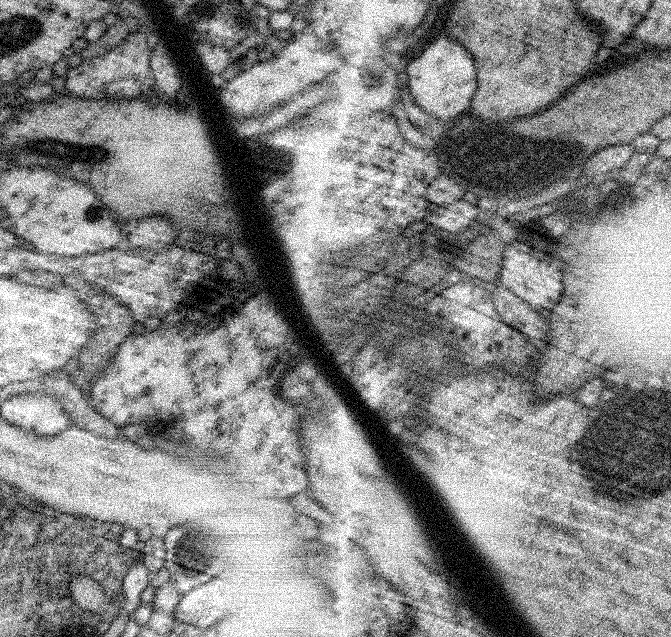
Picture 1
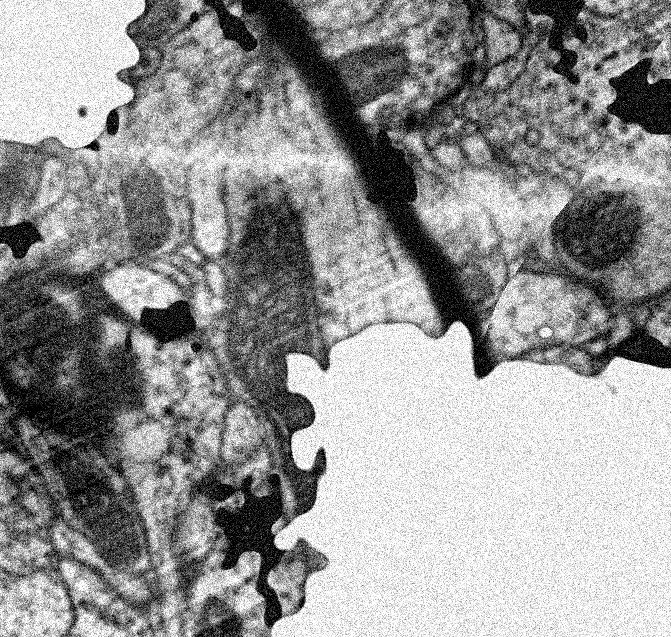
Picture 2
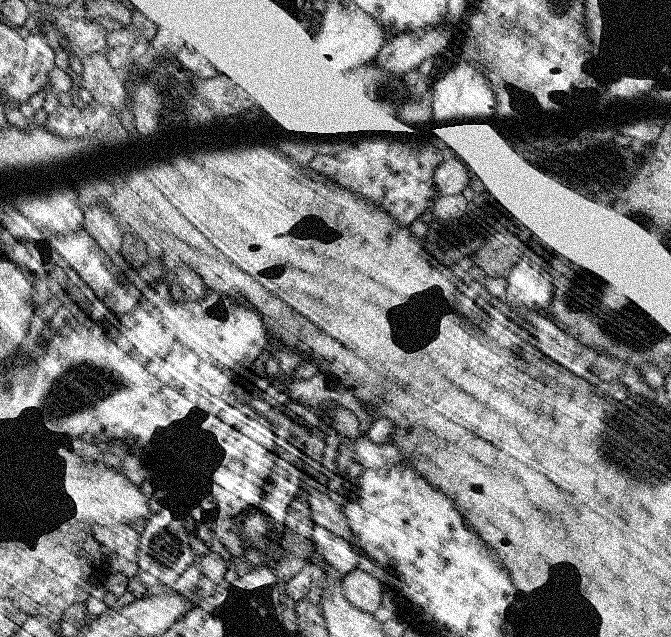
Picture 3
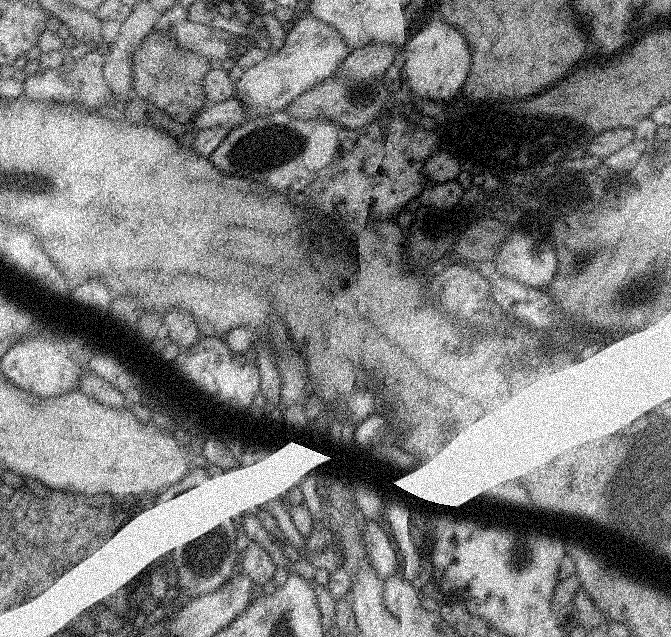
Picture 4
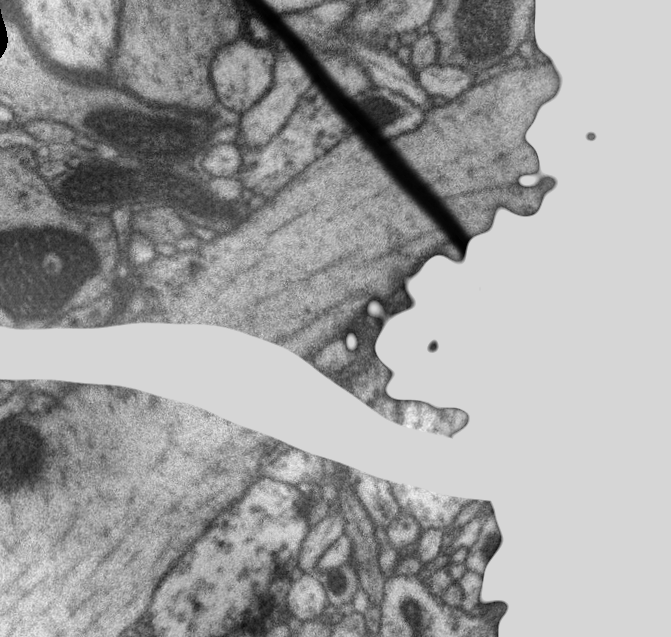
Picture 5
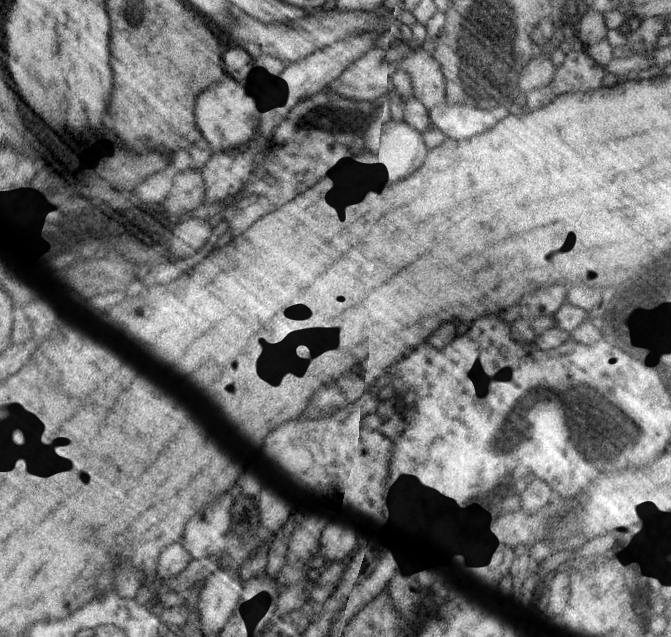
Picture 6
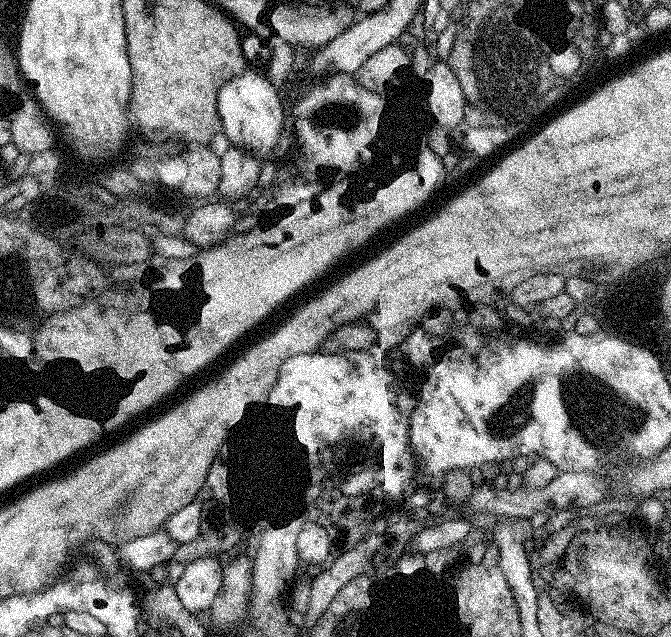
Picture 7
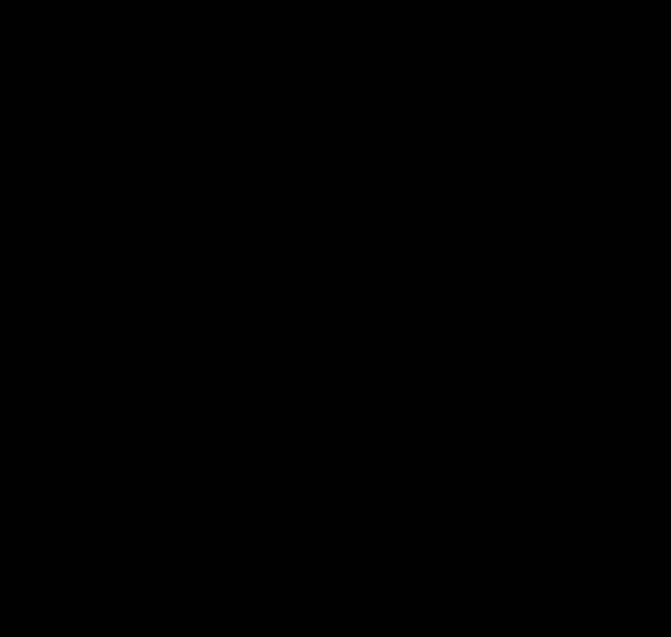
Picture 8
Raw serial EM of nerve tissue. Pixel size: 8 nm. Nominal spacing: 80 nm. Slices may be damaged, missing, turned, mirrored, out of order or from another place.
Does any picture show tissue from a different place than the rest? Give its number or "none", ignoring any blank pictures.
2

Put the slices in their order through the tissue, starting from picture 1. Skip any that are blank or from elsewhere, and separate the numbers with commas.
1, 4, 3, 5, 6, 7

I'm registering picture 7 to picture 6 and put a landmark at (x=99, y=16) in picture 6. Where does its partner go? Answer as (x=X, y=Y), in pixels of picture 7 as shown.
(x=110, y=8)

